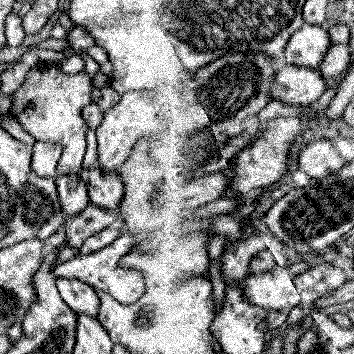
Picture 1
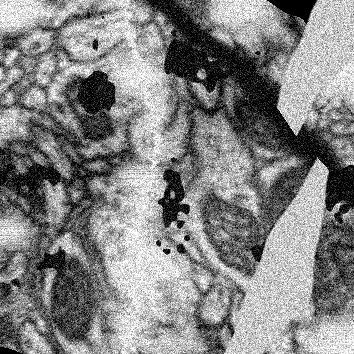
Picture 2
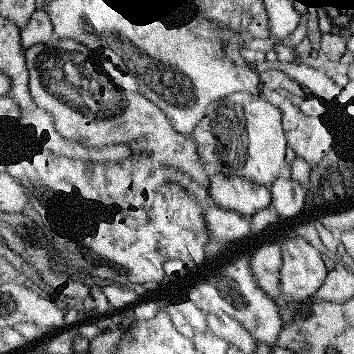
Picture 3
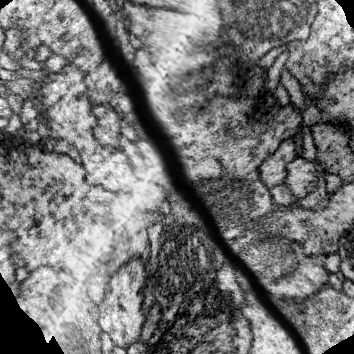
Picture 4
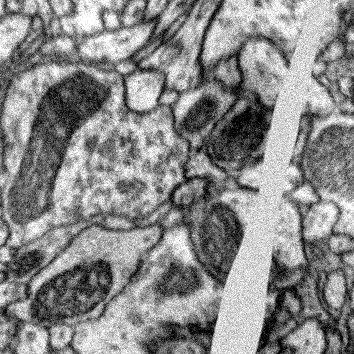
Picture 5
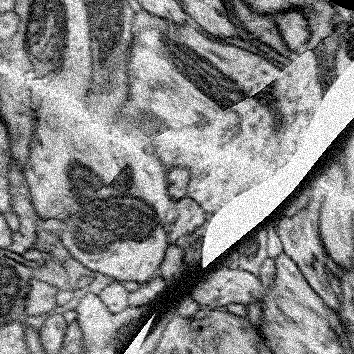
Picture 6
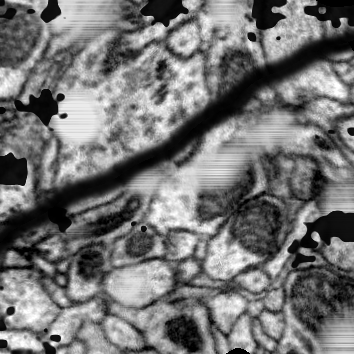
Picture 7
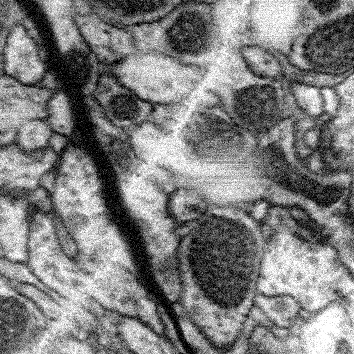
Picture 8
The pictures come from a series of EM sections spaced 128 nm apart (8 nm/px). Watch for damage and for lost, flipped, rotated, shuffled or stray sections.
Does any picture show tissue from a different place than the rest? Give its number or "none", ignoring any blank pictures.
4

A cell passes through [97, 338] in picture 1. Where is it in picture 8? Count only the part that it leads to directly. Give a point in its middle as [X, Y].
[156, 79]

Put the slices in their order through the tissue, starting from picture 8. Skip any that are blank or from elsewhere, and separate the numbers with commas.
8, 7, 6, 5, 3, 2, 1

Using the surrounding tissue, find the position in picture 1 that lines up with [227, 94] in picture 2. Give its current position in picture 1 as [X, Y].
[131, 163]

